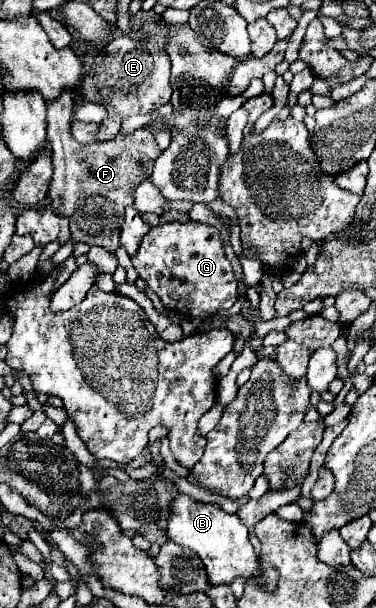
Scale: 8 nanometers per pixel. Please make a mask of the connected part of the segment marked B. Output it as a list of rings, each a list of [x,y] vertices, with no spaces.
[[[173,485],[173,489],[175,497],[171,499],[171,511],[167,515],[167,537],[201,557],[211,585],[231,583],[239,575],[251,579],[261,571],[249,541],[249,529],[243,525],[243,521],[239,521],[237,515],[225,513],[217,503],[205,503],[187,493],[181,493],[177,485]]]

